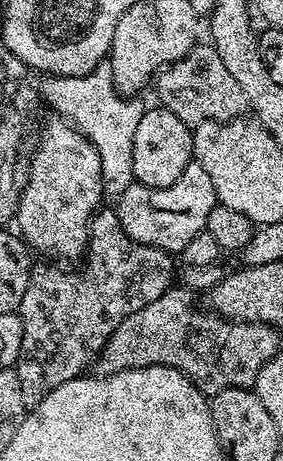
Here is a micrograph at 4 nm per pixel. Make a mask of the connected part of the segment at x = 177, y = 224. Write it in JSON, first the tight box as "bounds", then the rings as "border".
{"bounds":[116,162,218,254],"border":[[[192,162],[172,182],[172,186],[153,188],[133,182],[117,197],[116,211],[120,218],[120,226],[136,242],[156,246],[171,254],[181,254],[191,238],[203,231],[208,222],[208,214],[212,214],[214,205],[218,203],[218,195],[212,186],[212,178],[208,178],[208,170],[197,162]]]}

